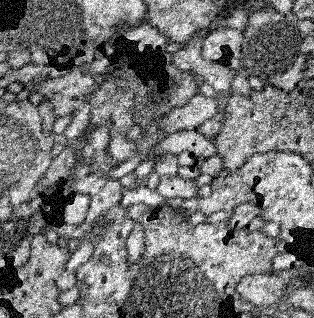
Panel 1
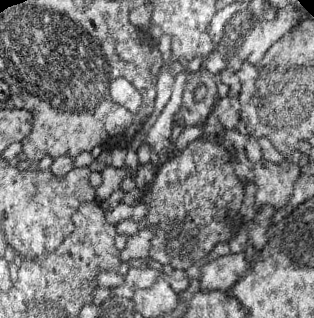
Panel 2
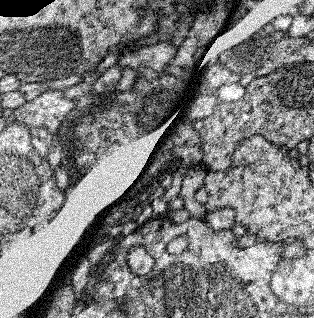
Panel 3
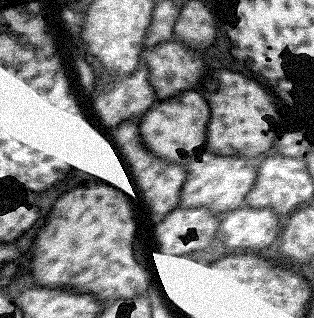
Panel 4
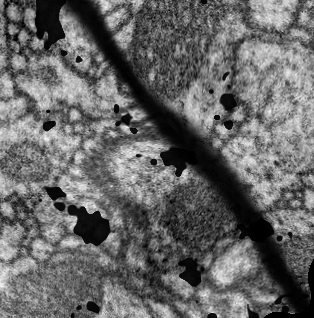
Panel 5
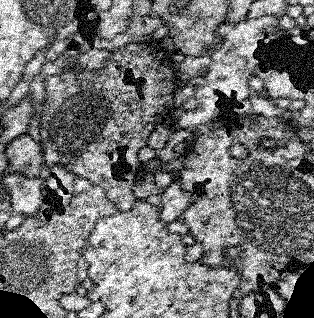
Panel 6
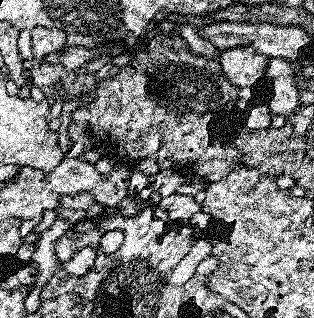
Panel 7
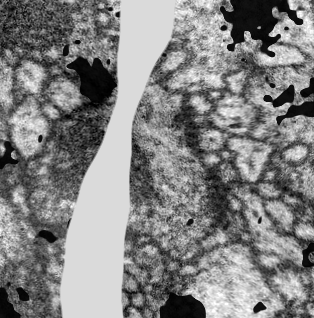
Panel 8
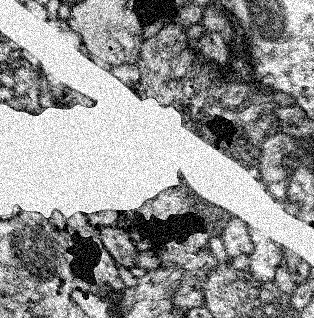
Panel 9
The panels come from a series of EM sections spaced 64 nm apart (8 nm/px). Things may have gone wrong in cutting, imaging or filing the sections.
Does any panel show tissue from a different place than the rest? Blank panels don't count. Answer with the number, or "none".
4

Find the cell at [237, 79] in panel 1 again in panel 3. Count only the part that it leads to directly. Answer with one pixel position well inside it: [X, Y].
[232, 93]

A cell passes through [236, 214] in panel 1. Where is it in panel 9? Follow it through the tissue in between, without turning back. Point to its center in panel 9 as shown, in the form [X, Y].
[117, 243]

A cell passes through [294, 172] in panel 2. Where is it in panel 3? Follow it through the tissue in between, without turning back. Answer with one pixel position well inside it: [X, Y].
[47, 111]

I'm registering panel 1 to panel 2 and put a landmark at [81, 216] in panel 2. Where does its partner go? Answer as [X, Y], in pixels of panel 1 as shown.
[237, 164]

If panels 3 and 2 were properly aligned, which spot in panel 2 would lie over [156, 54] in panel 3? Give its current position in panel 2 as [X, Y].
[210, 282]

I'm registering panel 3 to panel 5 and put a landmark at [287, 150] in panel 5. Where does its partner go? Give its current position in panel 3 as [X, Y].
[305, 214]

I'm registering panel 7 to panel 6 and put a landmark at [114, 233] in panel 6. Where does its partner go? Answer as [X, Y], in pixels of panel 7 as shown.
[248, 183]

